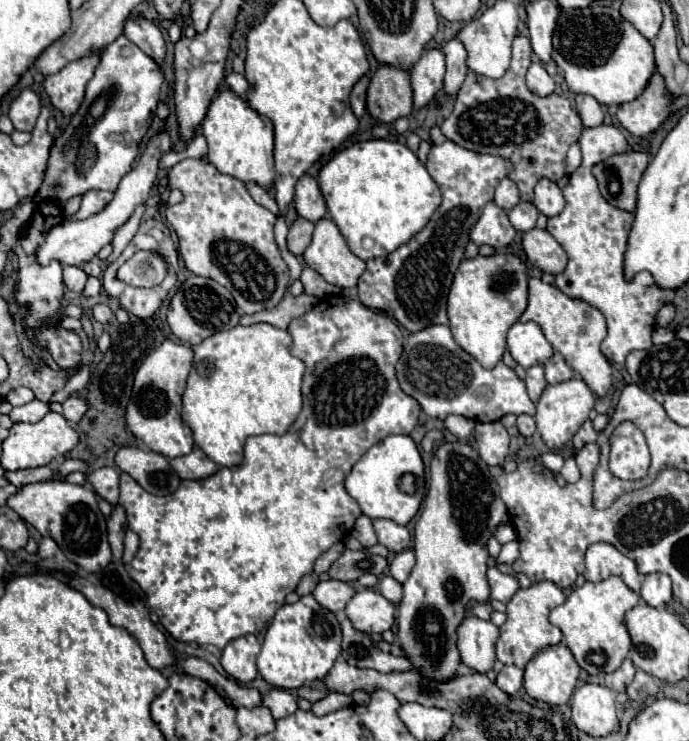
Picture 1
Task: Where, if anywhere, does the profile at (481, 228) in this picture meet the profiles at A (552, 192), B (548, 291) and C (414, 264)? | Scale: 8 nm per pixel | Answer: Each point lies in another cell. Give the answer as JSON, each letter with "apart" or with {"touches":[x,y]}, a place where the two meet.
{"A":"apart","B":"apart","C":{"touches":[478,218]}}

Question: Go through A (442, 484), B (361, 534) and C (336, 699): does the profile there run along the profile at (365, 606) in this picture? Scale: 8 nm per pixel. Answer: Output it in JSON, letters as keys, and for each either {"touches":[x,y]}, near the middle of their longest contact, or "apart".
{"A":{"touches":[395,613]},"B":"apart","C":"apart"}

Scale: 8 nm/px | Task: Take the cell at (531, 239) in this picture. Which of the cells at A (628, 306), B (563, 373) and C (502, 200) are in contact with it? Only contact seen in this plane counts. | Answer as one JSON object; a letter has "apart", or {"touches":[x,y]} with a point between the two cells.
{"A":{"touches":[562,248]},"B":"apart","C":"apart"}

